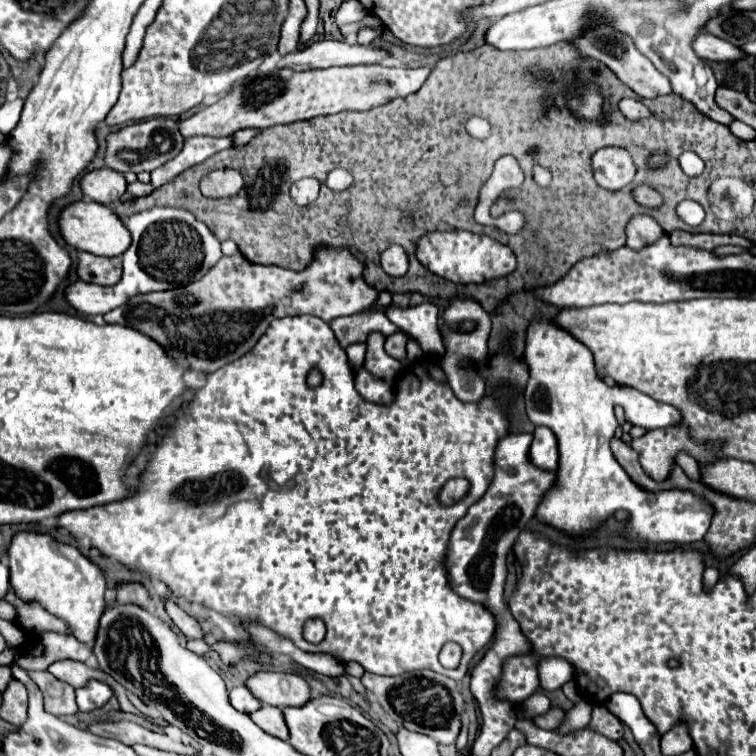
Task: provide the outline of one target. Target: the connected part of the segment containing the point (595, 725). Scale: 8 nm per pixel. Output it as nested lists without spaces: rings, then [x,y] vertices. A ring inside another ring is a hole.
[[[603,704],[593,706],[591,722],[587,724],[587,730],[593,730],[597,734],[603,734],[611,740],[621,740],[623,738],[623,726],[617,716],[613,716]]]

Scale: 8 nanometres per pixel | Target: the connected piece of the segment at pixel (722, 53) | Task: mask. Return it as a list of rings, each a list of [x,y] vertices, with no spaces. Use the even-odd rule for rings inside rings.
[[[707,32],[697,36],[697,40],[693,42],[693,50],[705,60],[727,62],[727,64],[735,64],[735,62],[739,62],[741,58],[747,56],[741,48],[727,44],[727,40],[721,40],[721,38],[707,34]]]

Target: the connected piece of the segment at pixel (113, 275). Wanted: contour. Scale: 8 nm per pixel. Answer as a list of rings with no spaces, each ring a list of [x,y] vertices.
[[[89,252],[79,254],[77,276],[83,282],[95,282],[101,286],[115,286],[123,276],[123,260],[119,256],[95,256]]]

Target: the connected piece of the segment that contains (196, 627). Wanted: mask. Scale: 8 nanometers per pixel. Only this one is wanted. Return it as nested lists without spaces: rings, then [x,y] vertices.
[[[167,602],[165,604],[165,610],[167,610],[167,614],[169,614],[169,618],[175,622],[175,626],[187,636],[187,638],[192,639],[202,639],[204,636],[204,631],[202,630],[199,622],[195,620],[195,618],[191,618],[191,616],[187,616],[177,604],[173,604],[173,602]]]

